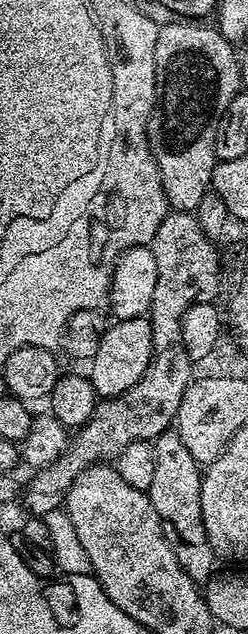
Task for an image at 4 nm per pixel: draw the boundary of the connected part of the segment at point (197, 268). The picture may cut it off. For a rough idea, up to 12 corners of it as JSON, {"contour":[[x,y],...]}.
{"contour":[[170,210],[148,243],[152,360],[104,398],[20,502],[63,509],[76,476],[175,425],[192,381],[184,314],[218,294],[219,247]]}

